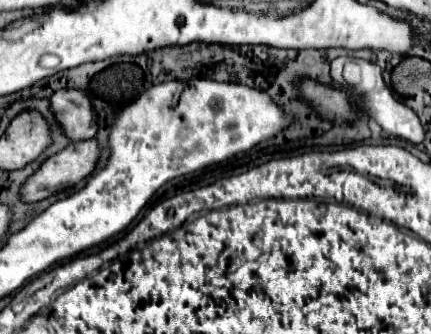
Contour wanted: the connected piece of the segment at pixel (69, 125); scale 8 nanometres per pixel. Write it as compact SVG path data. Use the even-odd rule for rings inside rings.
M62 89L50 97L50 111L60 123L64 135L72 141L88 141L96 135L96 115L90 97L78 89Z

